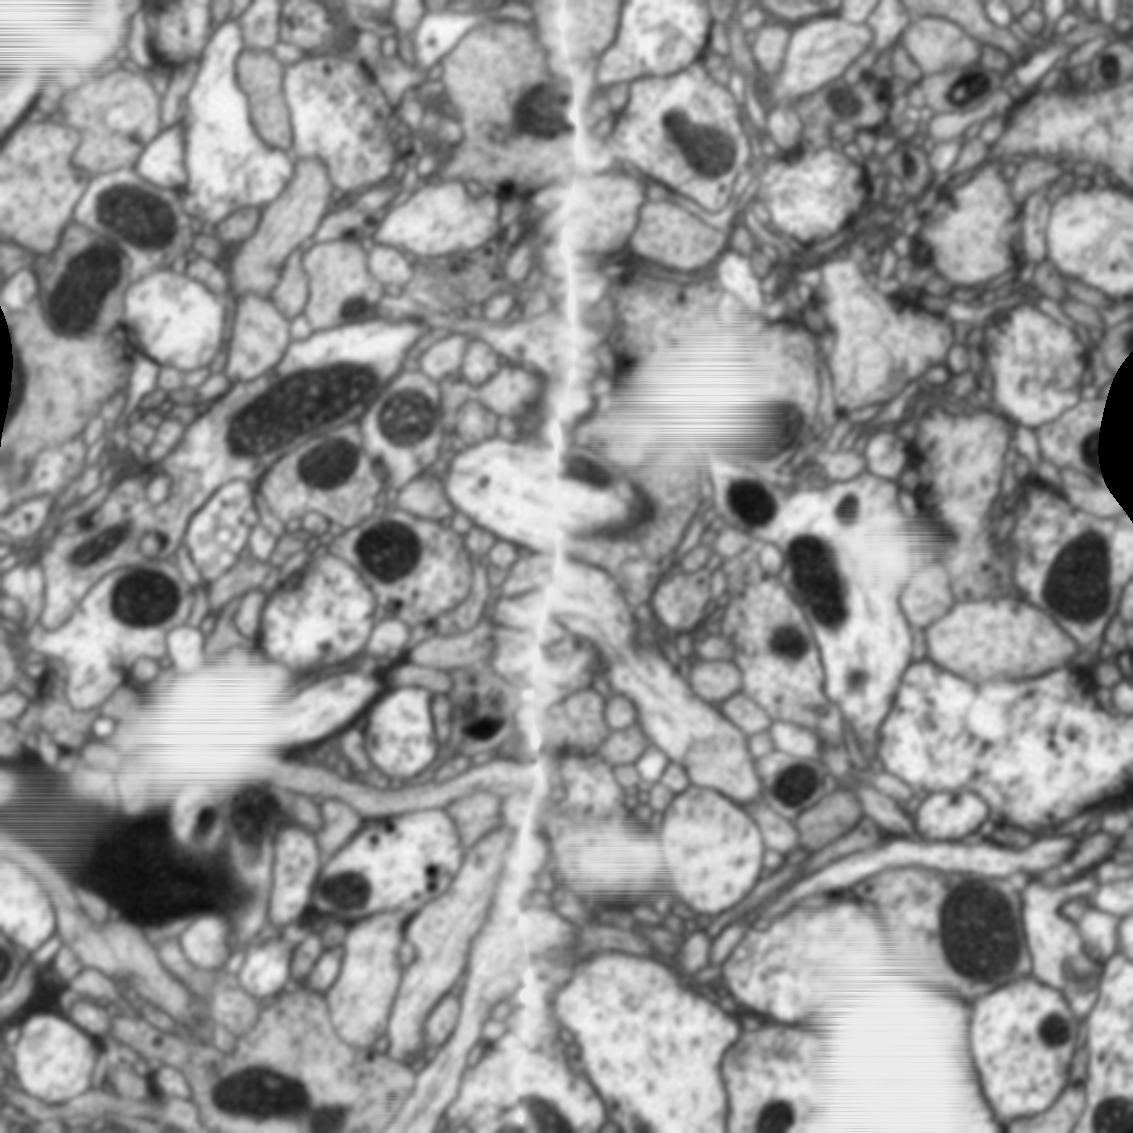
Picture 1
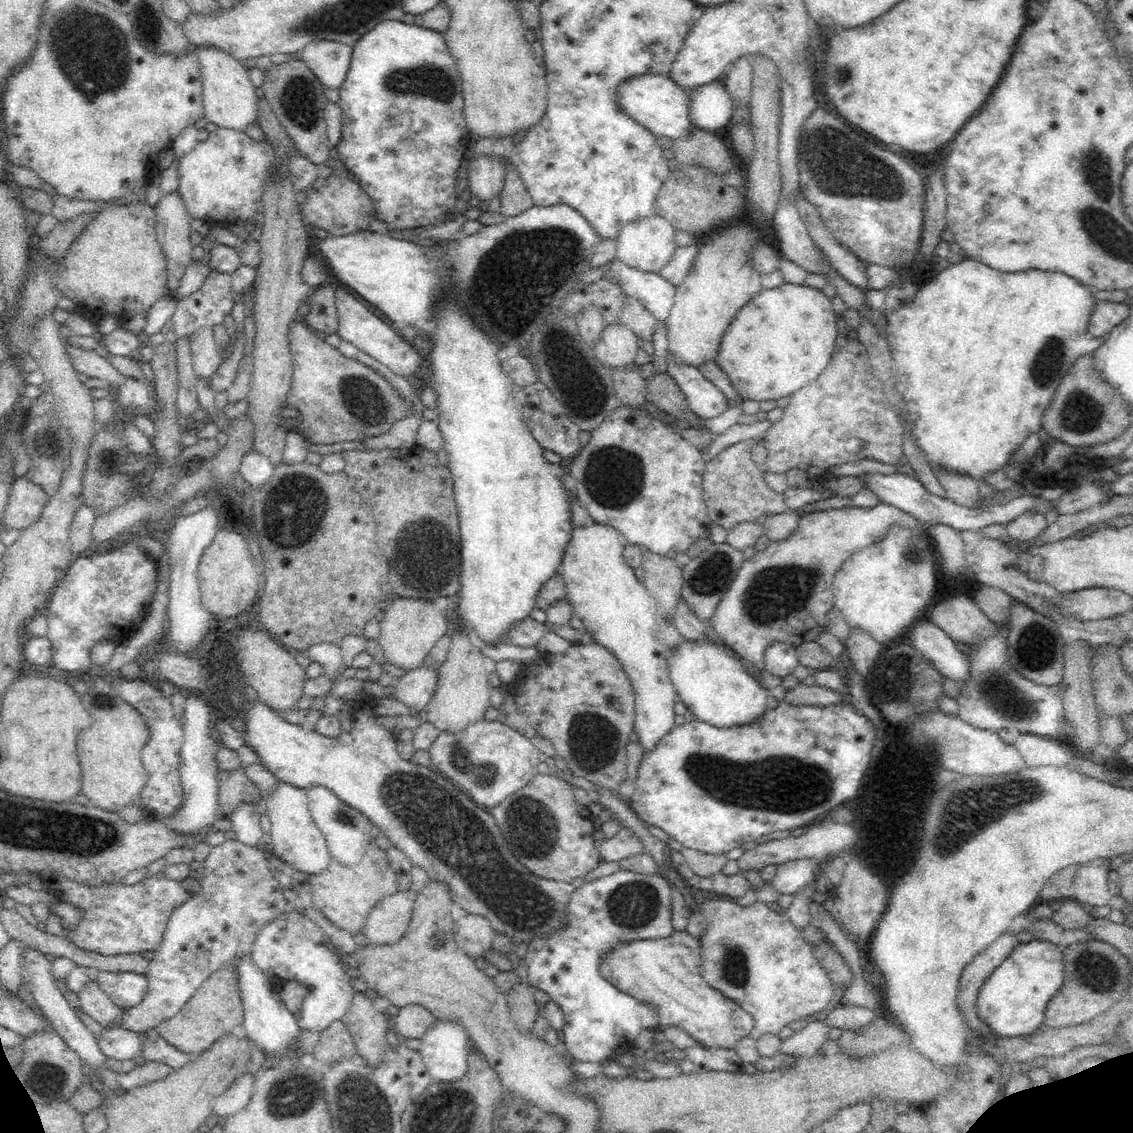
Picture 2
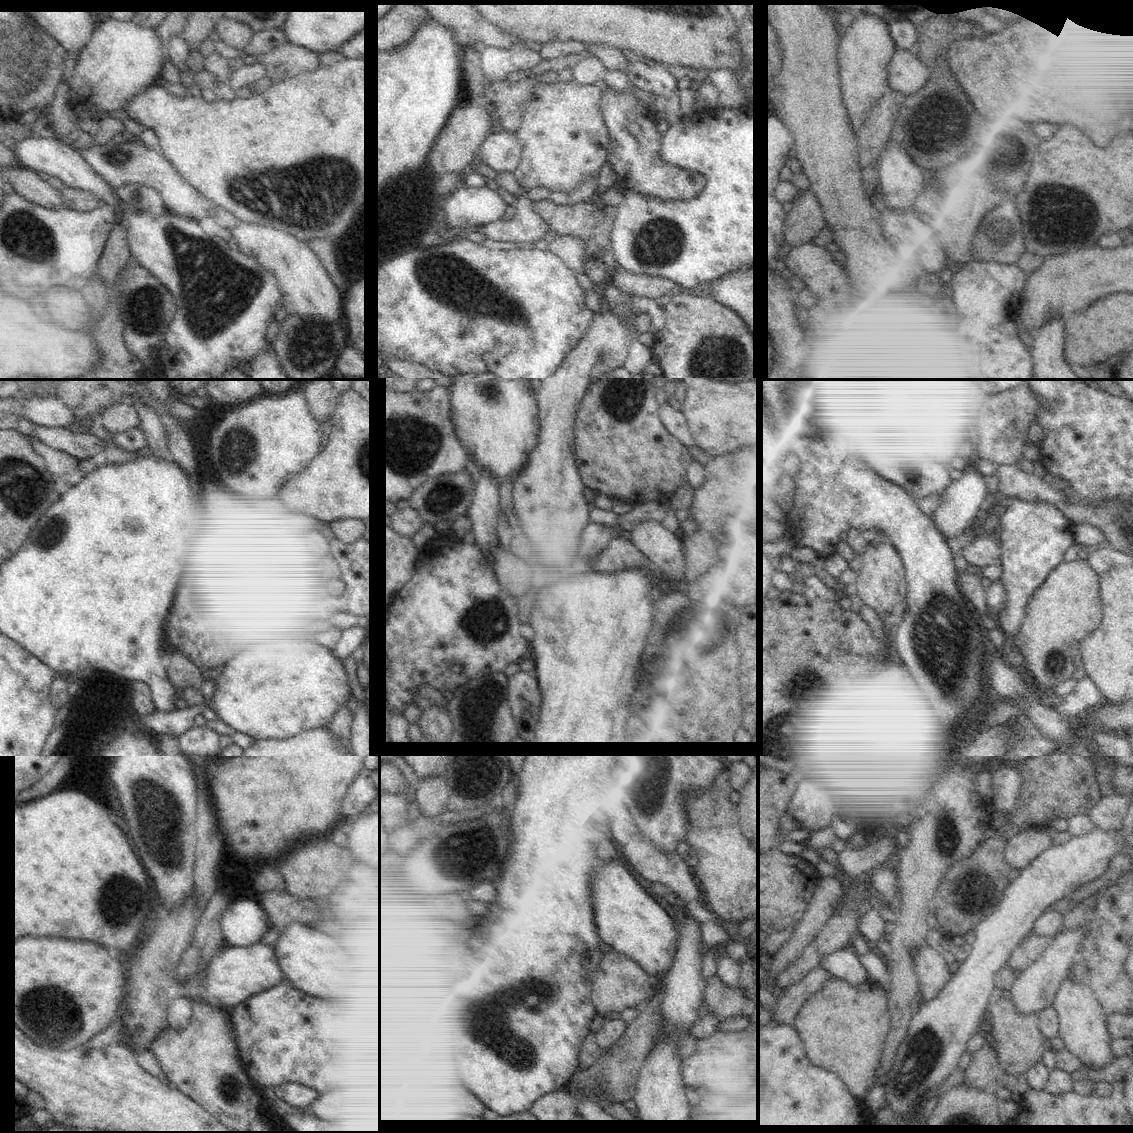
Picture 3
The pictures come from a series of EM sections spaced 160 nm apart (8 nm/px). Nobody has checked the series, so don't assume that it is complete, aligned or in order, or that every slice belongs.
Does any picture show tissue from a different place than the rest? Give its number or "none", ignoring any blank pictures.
none

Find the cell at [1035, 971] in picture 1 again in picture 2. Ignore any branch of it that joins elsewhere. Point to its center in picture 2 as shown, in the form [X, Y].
[769, 16]

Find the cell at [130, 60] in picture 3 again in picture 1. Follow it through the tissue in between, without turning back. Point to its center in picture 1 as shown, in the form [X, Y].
[54, 1059]

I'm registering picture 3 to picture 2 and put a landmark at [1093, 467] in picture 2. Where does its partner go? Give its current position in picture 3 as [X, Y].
[38, 432]

